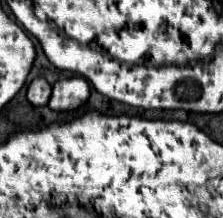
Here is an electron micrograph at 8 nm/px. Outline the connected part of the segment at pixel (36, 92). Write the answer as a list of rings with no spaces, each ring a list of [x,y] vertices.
[[[34,79],[34,81],[28,85],[28,101],[30,101],[32,105],[36,105],[36,107],[48,105],[50,95],[52,95],[52,87],[48,85],[46,79]]]

